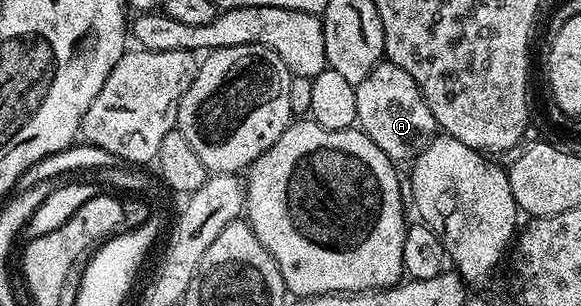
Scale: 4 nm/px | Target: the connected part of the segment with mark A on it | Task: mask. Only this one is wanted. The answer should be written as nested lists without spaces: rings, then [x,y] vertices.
[[[387,61],[377,63],[376,68],[361,83],[356,84],[356,100],[358,101],[356,121],[359,130],[364,131],[366,137],[370,137],[370,141],[374,141],[374,145],[378,145],[378,149],[382,149],[382,153],[386,153],[386,157],[390,157],[393,161],[415,160],[417,155],[422,154],[431,145],[438,134],[434,117],[414,81],[414,77],[410,77],[410,73],[406,73],[406,69],[398,69],[398,65]]]

